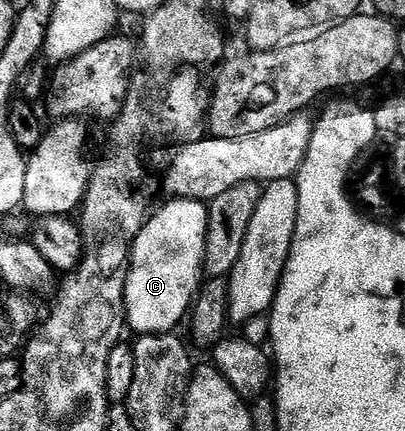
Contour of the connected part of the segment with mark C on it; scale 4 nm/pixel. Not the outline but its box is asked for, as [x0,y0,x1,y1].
[126,197,212,333]

